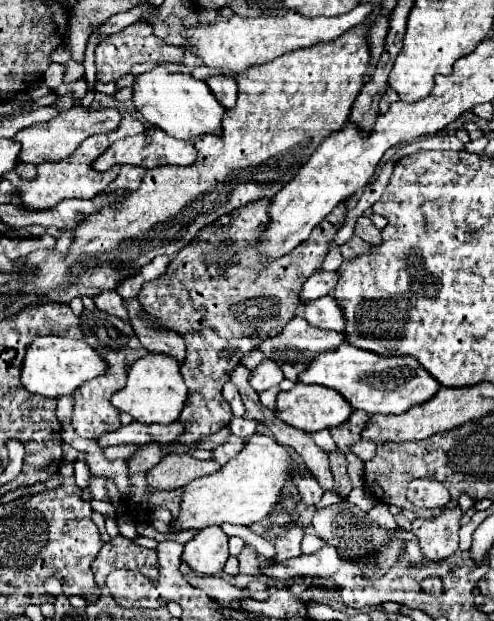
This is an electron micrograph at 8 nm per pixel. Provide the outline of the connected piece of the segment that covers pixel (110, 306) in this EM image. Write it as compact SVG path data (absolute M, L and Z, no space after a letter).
M106 290L106 292L102 292L100 296L96 296L94 302L96 302L96 306L98 306L100 310L104 310L106 314L110 314L110 316L118 316L120 320L124 318L124 322L130 324L130 320L128 320L128 312L126 312L126 306L124 306L124 300L120 298L118 292L108 292L108 290Z

